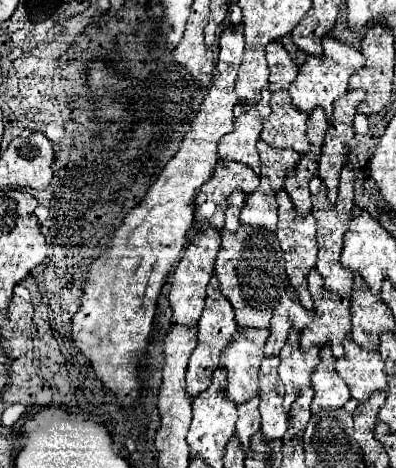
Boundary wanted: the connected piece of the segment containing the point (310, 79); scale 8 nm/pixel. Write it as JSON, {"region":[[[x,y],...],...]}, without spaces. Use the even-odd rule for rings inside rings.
{"region":[[[330,35],[322,39],[322,47],[324,47],[324,53],[320,57],[308,57],[306,63],[300,67],[298,77],[290,85],[288,93],[292,97],[292,105],[298,111],[310,115],[316,107],[322,107],[322,111],[330,117],[332,115],[332,103],[336,99],[340,99],[342,95],[346,95],[350,77],[358,69],[364,67],[364,55],[358,49],[350,47],[350,45],[344,45],[344,43],[334,41]]]}

